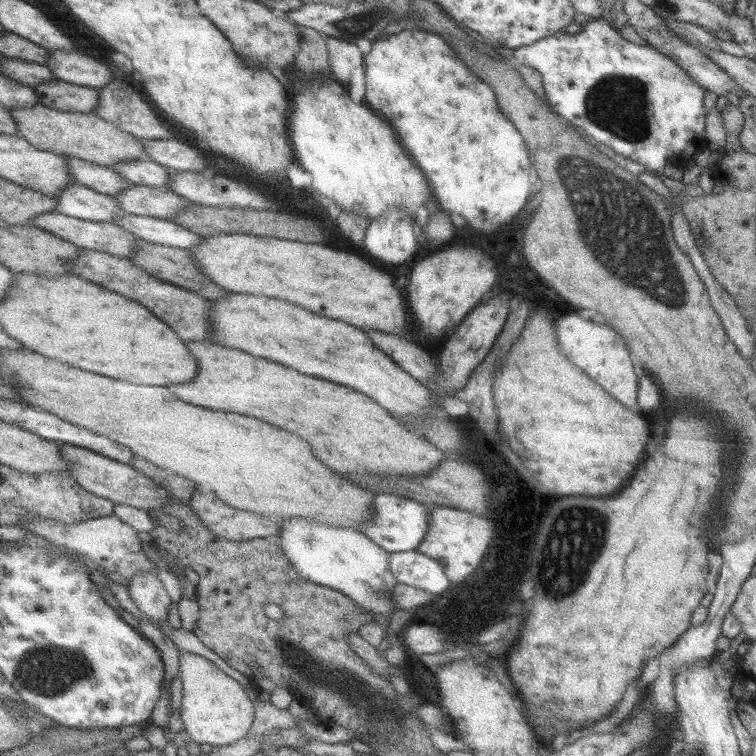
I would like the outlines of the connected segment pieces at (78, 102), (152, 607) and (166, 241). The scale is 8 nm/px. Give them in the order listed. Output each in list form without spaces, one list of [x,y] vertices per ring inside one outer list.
[[[61,79],[38,85],[35,89],[42,103],[63,111],[94,113],[101,101],[99,89]]]
[[[144,573],[135,576],[131,581],[126,582],[131,590],[134,600],[137,600],[138,606],[148,616],[152,617],[152,622],[158,624],[160,621],[168,621],[171,615],[171,608],[175,603],[164,581],[156,573]]]
[[[124,212],[117,216],[115,222],[138,238],[146,239],[148,242],[188,250],[198,246],[204,238],[204,236],[196,234],[196,231],[184,228],[176,221],[163,218]]]

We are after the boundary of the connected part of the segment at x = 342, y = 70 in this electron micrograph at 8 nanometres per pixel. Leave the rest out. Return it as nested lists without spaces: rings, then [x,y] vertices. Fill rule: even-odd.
[[[334,36],[328,37],[331,50],[331,61],[333,66],[333,78],[350,87],[354,78],[354,72],[358,68],[365,68],[367,62],[358,44],[350,40],[342,40]]]

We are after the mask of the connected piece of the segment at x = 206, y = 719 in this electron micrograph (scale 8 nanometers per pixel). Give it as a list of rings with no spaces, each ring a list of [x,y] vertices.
[[[193,652],[180,653],[180,676],[184,682],[182,719],[195,744],[222,748],[248,736],[257,717],[252,688],[245,687],[211,658]]]

